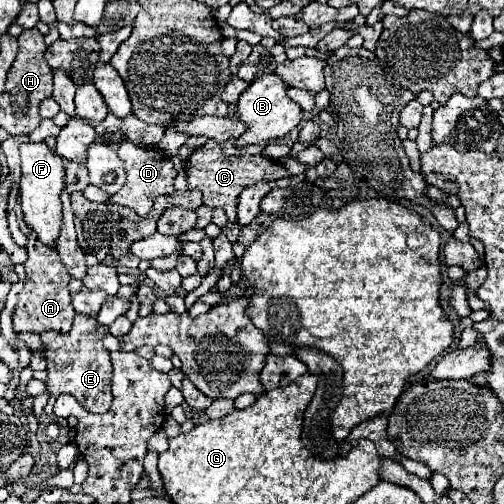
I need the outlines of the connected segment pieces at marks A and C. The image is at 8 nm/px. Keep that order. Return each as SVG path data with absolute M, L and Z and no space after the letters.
M29 231L27 235L27 263L25 263L25 287L19 293L17 307L13 311L13 329L15 333L43 333L43 331L57 331L57 333L67 333L71 329L75 309L71 305L71 295L69 295L69 273L65 271L65 265L59 259L59 253L55 247L43 245L37 239L35 231Z
M211 139L203 147L195 149L189 155L189 159L185 161L185 173L189 175L187 177L189 189L199 189L203 193L203 203L207 207L225 209L231 223L237 223L237 199L239 199L239 193L247 185L253 185L255 181L261 181L261 179L281 179L281 177L289 175L277 161L267 159L263 155L223 157L221 155L221 145L211 141Z

